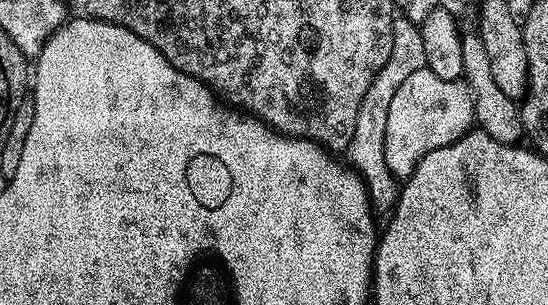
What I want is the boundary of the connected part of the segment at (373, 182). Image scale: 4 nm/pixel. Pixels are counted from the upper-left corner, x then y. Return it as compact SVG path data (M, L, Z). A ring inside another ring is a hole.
M406 17L394 18L389 60L371 81L371 89L367 89L367 93L363 93L363 101L359 105L359 117L355 117L355 133L347 148L348 166L365 180L365 188L369 191L369 202L372 203L374 212L392 212L399 194L399 179L388 168L387 158L384 157L388 109L399 85L402 85L403 81L411 76L411 73L425 68L420 26Z

